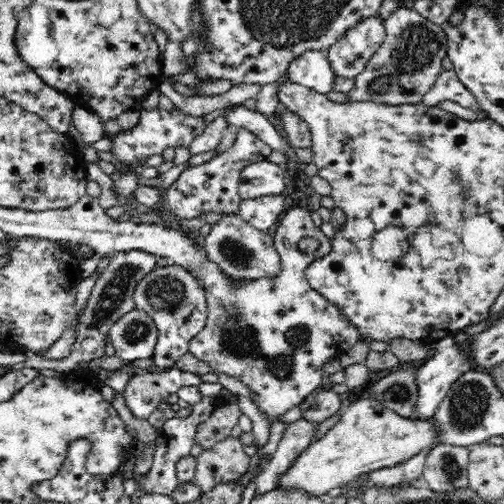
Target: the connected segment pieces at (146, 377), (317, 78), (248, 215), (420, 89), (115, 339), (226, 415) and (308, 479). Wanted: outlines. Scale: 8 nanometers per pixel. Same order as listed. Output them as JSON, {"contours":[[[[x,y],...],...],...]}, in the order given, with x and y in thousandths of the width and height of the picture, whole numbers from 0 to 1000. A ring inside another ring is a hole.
{"contours":[[[[353,728],[268,740],[256,750],[248,786],[254,813],[270,829],[294,829],[312,812],[317,798],[335,782],[353,778],[361,768],[393,768],[403,756],[397,744],[361,736]]],[[[643,99],[611,101],[587,113],[575,125],[569,149],[575,161],[645,188],[667,153]]],[[[563,387],[480,395],[468,421],[506,454],[538,460],[563,425]]],[[[790,14],[760,46],[762,83],[722,139],[700,155],[688,202],[774,204],[776,210],[829,206],[879,141],[875,127],[887,111],[887,67],[877,52],[849,42],[821,16]]],[[[268,611],[226,639],[226,647],[216,655],[216,675],[228,704],[250,716],[298,710],[312,681],[312,667],[310,641]]],[[[431,788],[421,821],[393,843],[385,877],[397,881],[401,893],[429,885],[429,877],[440,877],[458,865],[460,849],[472,841],[480,819],[468,796],[452,798],[440,788]]],[[[742,786],[700,796],[687,813],[679,813],[675,833],[631,873],[619,875],[599,901],[579,917],[556,948],[548,948],[548,970],[599,970],[611,984],[649,986],[653,978],[669,976],[675,966],[706,954],[716,940],[734,938],[756,929],[774,929],[817,905],[833,901],[837,893],[857,893],[869,883],[865,851],[857,845],[857,833],[833,835],[802,829],[780,813],[766,810]]]]}

